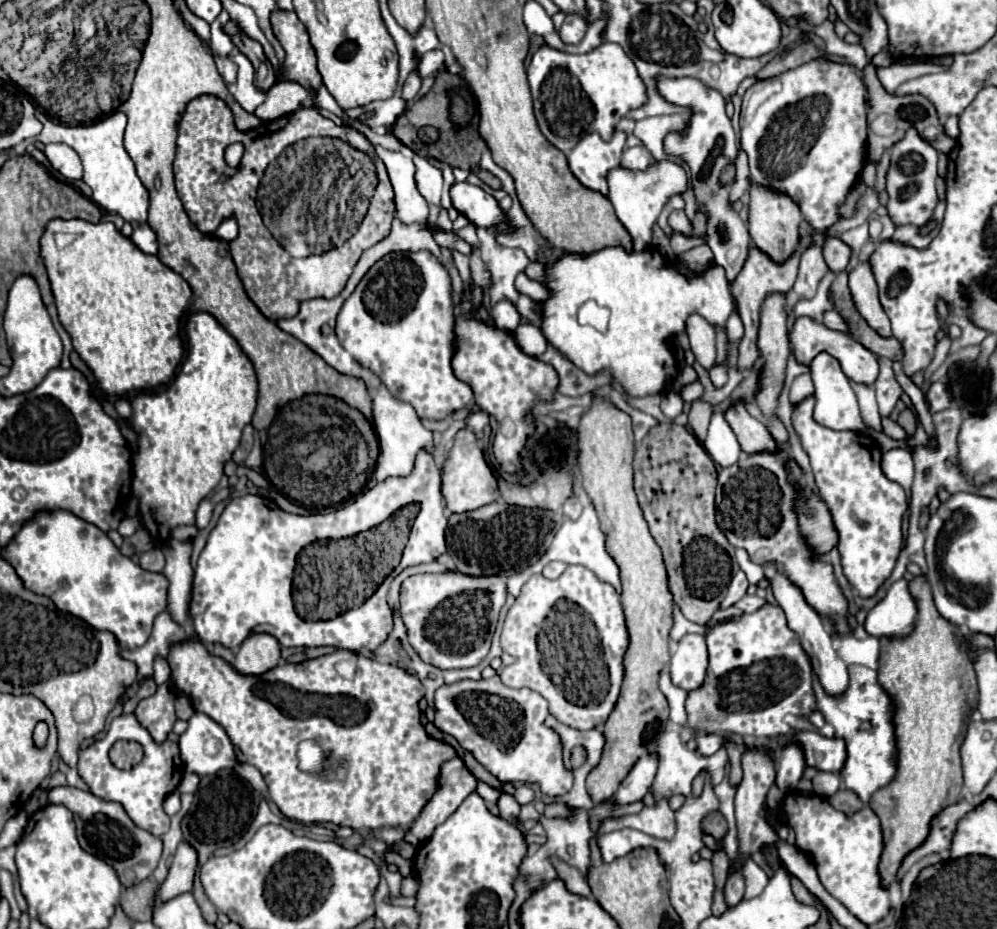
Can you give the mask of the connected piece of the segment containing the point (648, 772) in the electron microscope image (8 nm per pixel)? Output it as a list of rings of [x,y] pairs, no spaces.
[[[650,750],[646,756],[642,756],[634,764],[630,774],[620,784],[614,800],[618,804],[630,804],[630,802],[642,800],[648,792],[648,786],[652,786],[652,782],[654,782],[656,770],[658,770],[658,754],[654,750]]]

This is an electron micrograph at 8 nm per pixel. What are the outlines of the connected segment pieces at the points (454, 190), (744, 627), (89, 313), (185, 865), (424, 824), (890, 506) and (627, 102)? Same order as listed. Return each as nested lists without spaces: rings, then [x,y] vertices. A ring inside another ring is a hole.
[[[454,182],[450,186],[450,198],[458,212],[462,212],[470,222],[482,228],[498,226],[506,230],[504,212],[500,210],[498,202],[486,194],[482,188],[470,182]]]
[[[764,602],[756,612],[742,614],[738,620],[726,620],[710,626],[706,634],[706,644],[710,652],[710,664],[706,680],[700,688],[688,692],[686,714],[688,724],[698,734],[736,734],[744,738],[772,738],[772,736],[792,736],[796,730],[784,722],[786,714],[794,714],[800,718],[808,718],[818,710],[816,696],[810,680],[810,660],[800,646],[800,640],[786,624],[786,614],[778,604]]]
[[[52,220],[42,236],[42,256],[56,298],[58,316],[66,332],[70,332],[74,350],[94,372],[98,388],[114,398],[130,396],[132,392],[154,390],[168,384],[182,360],[184,346],[180,338],[180,318],[188,308],[192,290],[182,276],[166,268],[158,256],[140,252],[134,242],[116,230],[112,222],[90,224],[84,220]],[[56,234],[72,234],[74,240],[60,248]]]
[[[182,842],[174,854],[168,876],[160,886],[160,900],[162,902],[168,902],[184,892],[192,892],[196,864],[198,864],[198,856],[196,856],[194,848],[190,848],[186,842]]]
[[[462,758],[448,760],[442,766],[442,784],[438,784],[438,792],[432,796],[430,804],[422,810],[422,816],[414,822],[414,826],[406,832],[404,842],[412,844],[414,848],[422,846],[436,826],[440,826],[446,818],[450,818],[458,806],[472,794],[476,792],[478,778],[466,768]]]
[[[814,396],[796,404],[792,422],[806,454],[810,456],[820,496],[832,514],[844,576],[862,598],[868,598],[894,570],[904,544],[902,520],[908,508],[908,498],[904,488],[888,480],[880,470],[882,450],[872,438],[824,428],[814,422],[812,410]]]
[[[602,42],[590,54],[568,54],[544,44],[530,60],[528,82],[538,126],[546,140],[562,152],[572,150],[590,132],[598,132],[602,140],[610,140],[618,120],[646,102],[644,84],[638,78],[634,62],[618,44],[610,42]]]

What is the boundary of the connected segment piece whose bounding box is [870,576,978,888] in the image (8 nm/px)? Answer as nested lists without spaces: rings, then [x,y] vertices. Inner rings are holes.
[[[918,576],[910,582],[910,594],[918,604],[918,624],[914,626],[914,632],[906,636],[906,640],[880,640],[878,682],[880,686],[884,686],[894,706],[892,724],[898,750],[894,780],[888,786],[876,790],[870,798],[870,808],[876,812],[876,816],[880,816],[884,834],[884,850],[878,864],[880,884],[884,888],[890,888],[890,884],[896,882],[896,874],[904,856],[908,856],[912,850],[926,842],[932,828],[932,820],[946,806],[956,804],[962,798],[960,746],[966,738],[971,709],[974,709],[974,699],[978,696],[976,674],[966,652],[964,634],[958,626],[950,624],[938,614],[926,576]]]

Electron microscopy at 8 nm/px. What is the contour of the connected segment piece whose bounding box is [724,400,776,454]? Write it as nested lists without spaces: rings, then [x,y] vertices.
[[[742,400],[734,402],[724,412],[724,418],[730,424],[732,432],[736,434],[736,438],[738,438],[738,442],[746,454],[754,454],[754,452],[762,452],[762,450],[774,452],[774,448],[776,448],[774,438],[770,436],[770,432],[766,430],[766,426],[760,420],[752,418],[746,412]]]

